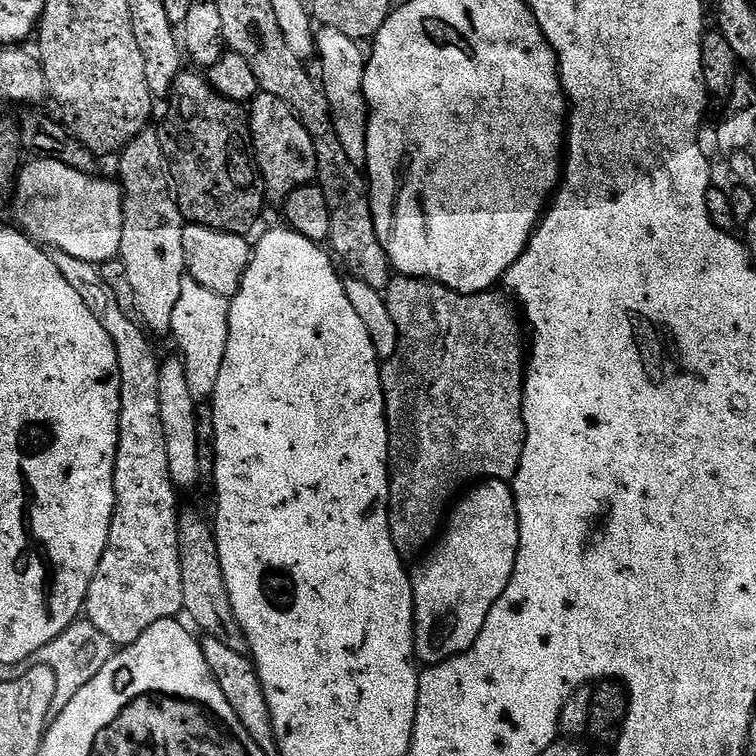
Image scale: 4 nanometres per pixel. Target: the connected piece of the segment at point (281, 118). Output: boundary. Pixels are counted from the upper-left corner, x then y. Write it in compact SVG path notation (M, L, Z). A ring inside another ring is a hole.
M261 91L250 102L250 123L252 146L256 149L256 161L269 201L283 202L296 188L316 180L316 151L312 136L286 101Z

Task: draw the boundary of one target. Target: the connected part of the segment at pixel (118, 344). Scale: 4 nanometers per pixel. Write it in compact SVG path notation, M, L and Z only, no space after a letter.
M52 248L50 255L54 266L58 266L62 278L66 278L66 282L70 282L70 286L74 286L74 290L78 290L78 294L82 294L82 302L86 302L86 306L90 306L90 314L94 314L94 318L98 318L98 322L102 322L102 330L106 330L106 334L110 334L110 338L114 342L114 350L118 354L118 370L120 371L120 437L118 438L116 469L114 470L116 509L112 515L110 538L106 542L102 562L98 562L98 570L94 570L94 578L88 587L88 596L84 600L84 612L86 613L86 619L91 624L98 626L98 630L102 630L102 634L106 634L114 646L127 646L133 644L138 638L142 638L142 634L150 626L154 626L154 622L171 620L179 617L184 612L182 566L180 565L180 518L178 507L176 508L178 489L170 478L170 462L166 458L166 434L162 434L162 410L158 407L158 374L160 373L161 361L156 360L156 352L152 349L151 342L147 340L149 337L146 335L145 329L133 317L128 316L126 310L122 310L122 306L118 306L118 298L114 298L114 290L110 290L110 286L106 286L106 281L102 279L102 274L97 265L82 262L82 258L74 258L74 254L66 254L60 248Z

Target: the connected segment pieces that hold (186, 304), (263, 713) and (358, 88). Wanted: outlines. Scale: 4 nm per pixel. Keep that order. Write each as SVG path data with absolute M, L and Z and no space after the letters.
M186 278L182 282L178 306L174 306L171 335L176 336L176 344L180 347L190 394L197 398L211 397L216 388L228 341L228 306L225 297L214 294L214 290L206 290L197 280Z
M205 635L200 640L200 649L206 658L206 666L210 666L212 677L218 682L222 694L226 694L226 702L234 706L234 714L238 714L238 722L246 726L250 738L258 742L258 746L266 754L277 751L276 731L270 718L270 706L266 702L266 694L262 690L260 676L256 672L256 665L245 653L232 650L226 642L219 641L214 636Z
M321 27L316 32L316 50L320 60L318 80L324 89L330 114L334 118L334 130L342 138L342 147L350 162L367 165L366 138L368 137L368 103L364 97L364 65L366 52L357 41L350 39L342 30Z

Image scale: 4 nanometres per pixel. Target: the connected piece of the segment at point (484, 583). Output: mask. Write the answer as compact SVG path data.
M485 478L475 486L469 487L455 501L454 507L443 525L438 543L419 561L421 564L417 566L416 572L414 568L411 573L412 597L416 600L414 602L416 656L421 661L424 659L425 665L441 664L443 660L448 660L451 656L456 656L474 646L482 626L486 626L486 618L490 614L494 602L498 602L498 598L502 598L502 590L506 590L506 586L514 574L519 549L520 519L509 481Z

